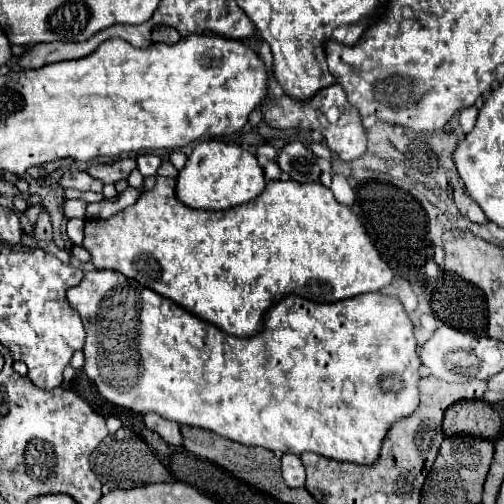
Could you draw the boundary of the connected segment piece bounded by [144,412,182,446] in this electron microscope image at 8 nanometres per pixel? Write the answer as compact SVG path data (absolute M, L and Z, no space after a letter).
M148 412L148 414L144 414L144 424L146 424L146 428L158 432L168 444L172 444L172 446L180 446L182 444L180 426L176 422L166 420L166 418L162 418L162 416L154 414L154 412Z

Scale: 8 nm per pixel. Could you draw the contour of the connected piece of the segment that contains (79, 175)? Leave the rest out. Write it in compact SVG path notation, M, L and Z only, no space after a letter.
M66 172L60 178L62 188L76 188L82 192L102 192L104 184L98 182L96 178L90 178L90 174L86 172Z

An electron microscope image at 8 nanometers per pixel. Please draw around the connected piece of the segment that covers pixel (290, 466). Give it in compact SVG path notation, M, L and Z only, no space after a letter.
M284 454L282 456L282 476L290 488L304 486L306 472L304 472L302 460L296 454Z

